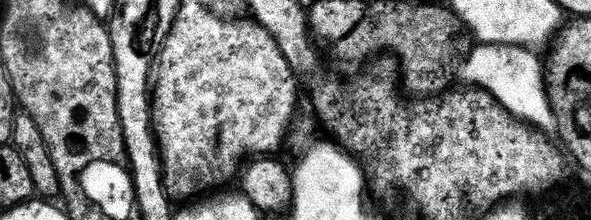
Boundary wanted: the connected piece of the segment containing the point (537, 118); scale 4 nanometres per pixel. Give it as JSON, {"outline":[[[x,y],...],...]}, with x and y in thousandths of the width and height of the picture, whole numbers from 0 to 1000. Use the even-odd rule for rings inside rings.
{"outline":[[[814,195],[804,205],[802,218],[782,300],[782,345],[790,364],[787,377],[807,405],[824,414],[853,500],[863,505],[873,536],[883,541],[895,568],[902,568],[909,582],[924,582],[920,573],[927,564],[932,568],[936,505],[932,464],[927,450],[926,377],[922,359],[915,350],[917,300],[914,318],[914,282],[902,241],[905,232],[875,195],[863,205]]]}

